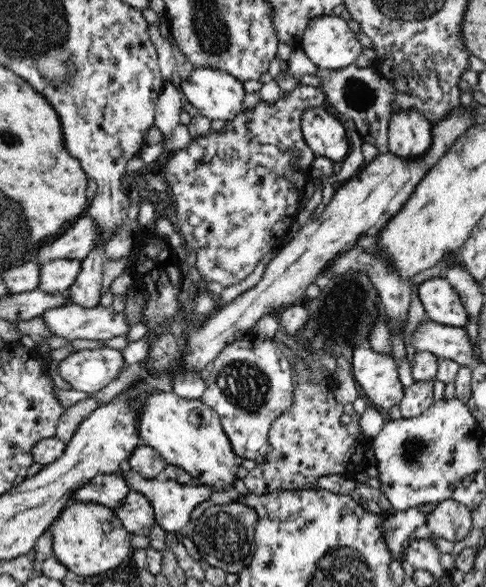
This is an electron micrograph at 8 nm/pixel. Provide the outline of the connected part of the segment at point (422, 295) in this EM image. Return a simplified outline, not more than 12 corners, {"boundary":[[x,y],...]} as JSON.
{"boundary":[[445,276],[422,282],[426,318],[464,328],[460,295]]}

